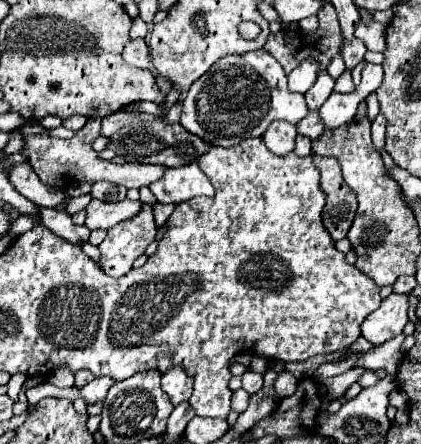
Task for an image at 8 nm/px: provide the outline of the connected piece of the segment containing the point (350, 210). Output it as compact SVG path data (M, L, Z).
M311 153L314 165L320 171L320 187L326 193L326 205L322 211L324 227L330 231L334 241L340 241L346 237L354 213L356 213L356 197L350 189L346 189L346 183L342 181L338 161L330 157L320 157Z

